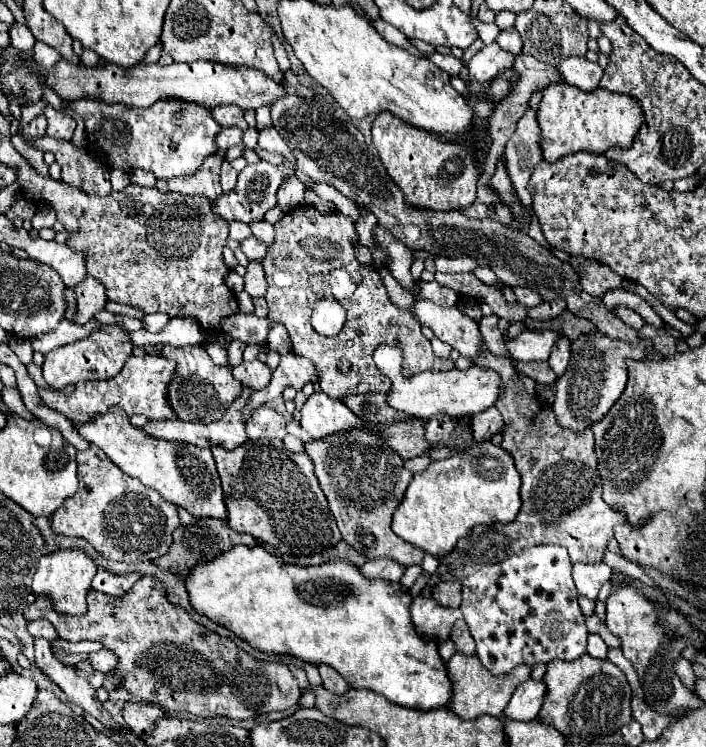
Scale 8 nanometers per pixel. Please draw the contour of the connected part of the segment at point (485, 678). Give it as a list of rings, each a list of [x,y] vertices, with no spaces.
[[[454,654],[446,666],[448,666],[450,682],[454,684],[454,692],[448,702],[448,708],[464,720],[474,720],[484,714],[502,716],[502,710],[506,708],[506,702],[510,700],[512,692],[516,690],[518,684],[522,684],[530,678],[530,670],[532,670],[530,666],[522,664],[522,666],[516,666],[510,674],[494,676],[484,670],[484,666],[480,664],[480,660],[476,656],[462,656],[462,654]]]

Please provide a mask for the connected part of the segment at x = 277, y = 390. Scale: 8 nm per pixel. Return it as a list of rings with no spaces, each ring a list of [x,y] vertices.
[[[288,354],[288,356],[282,356],[280,358],[280,366],[274,370],[272,374],[272,382],[270,386],[266,386],[266,390],[260,390],[260,392],[254,392],[252,398],[246,402],[244,406],[244,412],[242,412],[242,418],[244,422],[250,418],[252,410],[254,408],[260,408],[262,404],[266,402],[272,402],[276,400],[278,396],[282,396],[284,388],[294,388],[294,390],[302,390],[306,384],[316,384],[318,382],[318,374],[314,370],[314,364],[308,362],[306,358],[302,356],[296,356],[296,354]]]

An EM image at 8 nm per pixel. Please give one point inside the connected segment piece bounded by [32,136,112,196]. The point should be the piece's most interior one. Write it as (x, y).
(80, 168)

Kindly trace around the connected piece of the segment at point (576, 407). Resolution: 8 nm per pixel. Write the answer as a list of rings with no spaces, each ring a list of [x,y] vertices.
[[[600,332],[584,334],[576,342],[572,342],[570,366],[566,374],[556,380],[556,400],[552,404],[552,410],[558,418],[558,424],[582,432],[590,428],[596,420],[602,420],[626,388],[626,360],[642,358],[646,348],[650,348],[648,340],[642,340],[638,346],[630,346],[626,342],[610,340]]]

